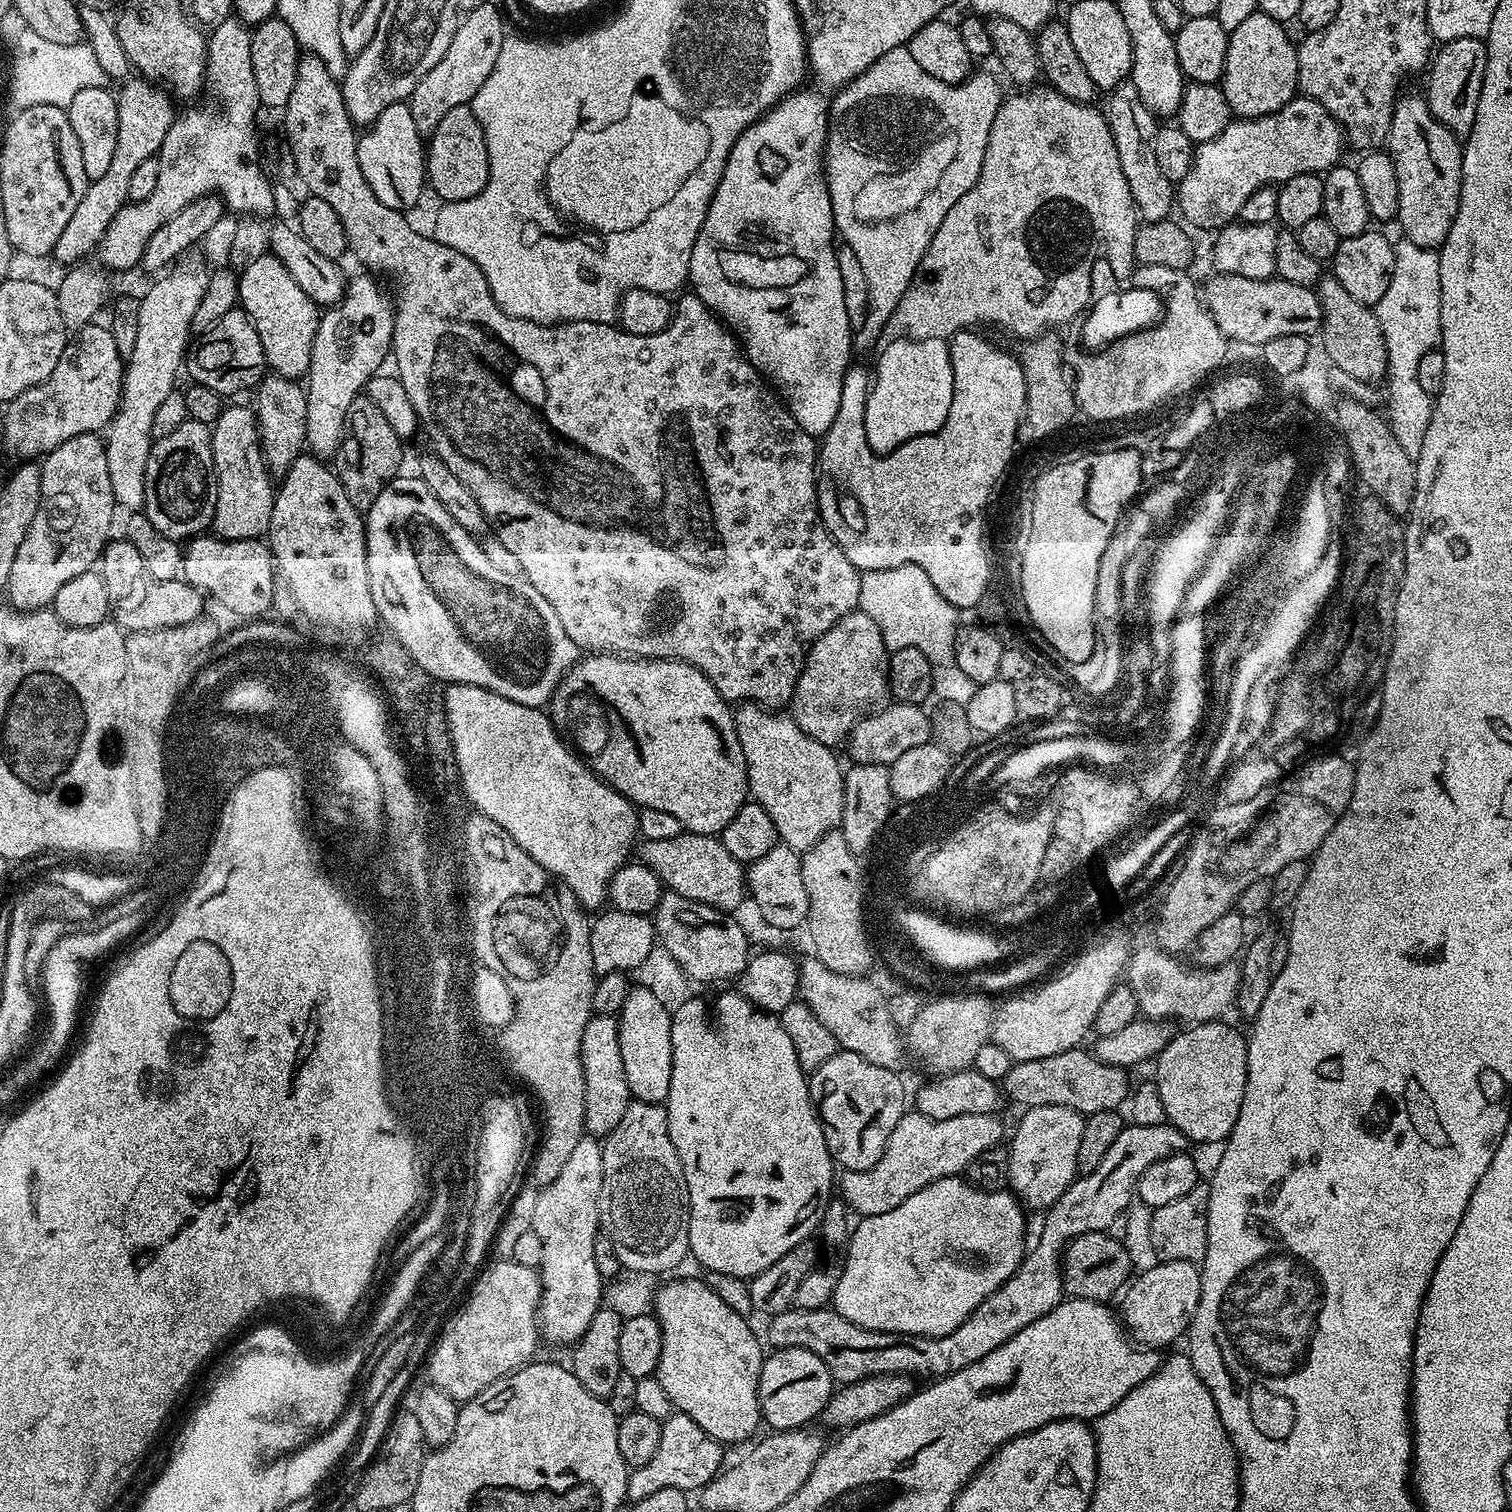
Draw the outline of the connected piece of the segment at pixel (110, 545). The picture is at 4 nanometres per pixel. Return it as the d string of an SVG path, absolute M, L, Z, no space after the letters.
M127 538L109 539L104 545L98 568L108 587L108 595L112 597L111 615L121 629L128 632L158 630L170 626L182 626L205 615L206 596L201 589L189 584L183 578L174 580L154 578L140 565L138 550L134 550L134 546Z

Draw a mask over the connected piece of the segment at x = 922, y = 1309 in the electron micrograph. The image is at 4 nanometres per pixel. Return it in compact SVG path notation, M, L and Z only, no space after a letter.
M947 1176L942 1178L938 1182L930 1182L922 1190L918 1190L914 1194L910 1194L910 1198L906 1198L906 1202L902 1202L902 1206L894 1206L894 1210L886 1210L886 1214L874 1214L873 1216L863 1217L859 1221L860 1225L853 1227L850 1232L850 1239L846 1245L846 1253L848 1257L843 1257L842 1267L840 1270L840 1281L838 1286L834 1290L832 1295L831 1307L838 1314L842 1314L842 1318L846 1318L850 1322L854 1322L860 1328L869 1328L871 1332L898 1332L901 1336L945 1336L950 1334L958 1326L962 1326L962 1322L966 1322L966 1318L969 1314L979 1306L982 1301L986 1298L990 1298L990 1294L994 1294L994 1290L1001 1288L1007 1280L1010 1279L1020 1268L1021 1262L1024 1260L1026 1255L1026 1244L1024 1248L1024 1212L1025 1209L1022 1207L1019 1199L1011 1191L1008 1190L985 1190L977 1188L976 1185L968 1183L967 1179L961 1178L960 1176Z

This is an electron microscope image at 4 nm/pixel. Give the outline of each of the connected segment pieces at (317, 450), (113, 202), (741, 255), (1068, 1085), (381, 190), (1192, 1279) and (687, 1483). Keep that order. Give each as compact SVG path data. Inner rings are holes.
M363 275L353 280L351 277L347 281L344 297L321 315L320 325L314 334L314 346L310 350L310 366L306 373L306 448L311 455L321 458L335 457L341 451L348 427L350 402L354 402L357 395L365 391L368 380L385 367L384 359L389 359L392 351L396 321L393 297L380 289L379 279Z
M124 82L119 85L120 92L115 93L118 110L118 146L114 150L110 170L106 170L102 178L91 181L84 189L76 202L74 214L70 214L70 222L66 222L66 230L58 234L58 242L52 247L51 255L58 263L64 264L63 266L75 265L92 247L93 251L101 243L114 214L123 208L128 200L128 187L134 170L138 170L142 162L153 159L159 153L170 126L176 121L178 109L171 104L173 101L169 95L159 92L162 91L159 87L148 87L152 88L131 88L128 82Z
M793 90L784 97L780 103L775 104L773 108L768 109L760 119L755 120L749 128L745 128L742 135L736 139L734 146L728 155L728 161L724 167L722 178L716 187L714 198L708 207L706 214L706 222L702 222L702 230L698 230L698 238L694 242L694 250L690 254L690 270L688 271L688 278L690 281L691 291L698 298L702 298L702 302L709 310L716 313L721 321L730 329L733 336L736 337L739 345L744 350L744 355L748 357L748 361L754 365L757 372L761 376L767 378L773 385L781 384L784 387L782 391L782 400L786 405L789 414L798 422L798 426L802 426L802 430L806 430L806 434L810 434L814 438L823 437L825 432L830 430L830 426L834 422L834 418L840 409L840 399L842 398L842 390L844 389L844 378L849 375L850 368L848 368L848 359L852 356L852 332L854 336L854 324L852 328L852 320L848 317L848 296L844 293L844 276L840 273L840 264L836 261L836 248L832 245L832 236L834 240L834 225L832 222L832 199L830 198L830 190L828 189L828 178L824 175L824 143L828 141L828 117L830 115L830 100L826 95L823 96L820 92L800 92L801 90Z
M1077 1046L1062 1054L1050 1054L1050 1058L1015 1061L1010 1074L1002 1081L1003 1095L1016 1104L1024 1104L1025 1109L1066 1106L1085 1117L1119 1109L1130 1095L1129 1073L1118 1066L1104 1064L1091 1051L1083 1052L1082 1049Z
M407 103L386 106L365 132L359 137L358 166L370 182L370 190L374 190L378 202L386 202L399 212L414 207L424 188L426 192L426 144L418 126L414 126L414 114L410 114Z
M1166 1260L1156 1262L1153 1268L1148 1268L1140 1277L1133 1279L1127 1285L1124 1296L1124 1316L1122 1312L1122 1323L1125 1329L1130 1330L1130 1335L1135 1343L1157 1350L1164 1350L1167 1344L1172 1344L1176 1339L1187 1333L1188 1327L1192 1325L1194 1314L1198 1310L1198 1302L1202 1294L1202 1278L1200 1268L1191 1260Z
M673 1411L667 1420L661 1423L661 1437L658 1438L657 1452L650 1462L637 1467L628 1477L627 1499L635 1502L642 1498L650 1498L654 1490L677 1488L689 1494L703 1489L721 1471L721 1441L715 1440L694 1418L684 1412ZM696 1488L696 1489L695 1489Z

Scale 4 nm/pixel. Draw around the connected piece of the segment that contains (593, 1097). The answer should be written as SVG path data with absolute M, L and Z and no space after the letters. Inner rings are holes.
M593 1014L586 1022L586 1030L582 1030L580 1061L584 1067L584 1097L586 1098L584 1126L596 1138L609 1136L614 1130L614 1126L618 1126L618 1122L622 1122L622 1114L626 1114L630 1103L616 1022L616 1016Z

